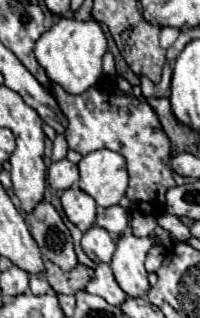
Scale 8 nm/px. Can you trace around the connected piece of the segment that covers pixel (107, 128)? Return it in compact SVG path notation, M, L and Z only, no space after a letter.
M54 83L52 93L62 113L70 121L70 135L66 135L68 147L72 151L78 151L80 155L88 155L90 151L96 149L112 149L124 155L128 163L128 175L130 175L130 183L126 191L130 203L138 207L142 213L148 213L152 217L160 217L162 213L166 213L164 195L176 183L168 167L170 141L164 135L152 107L148 103L138 103L136 97L120 93L112 83L106 83L106 87L94 85L82 95L70 95L60 85Z

